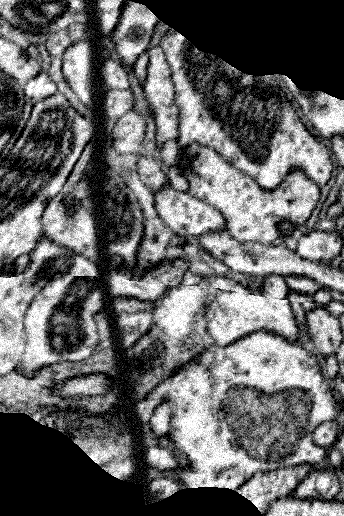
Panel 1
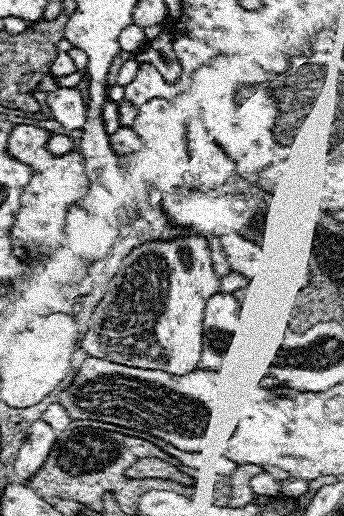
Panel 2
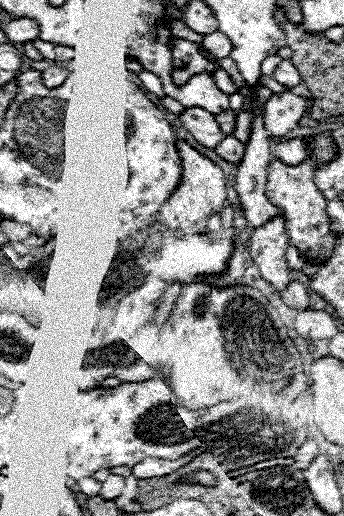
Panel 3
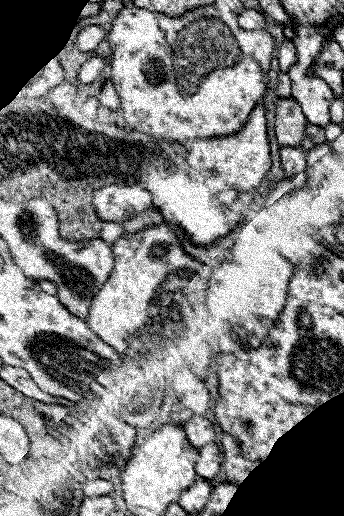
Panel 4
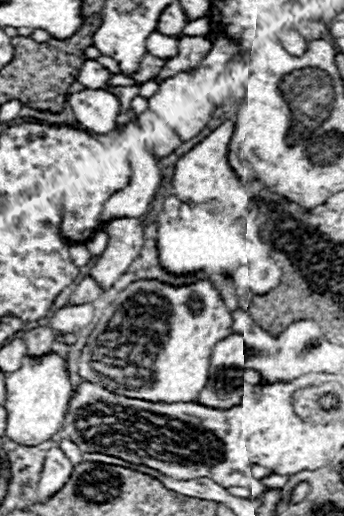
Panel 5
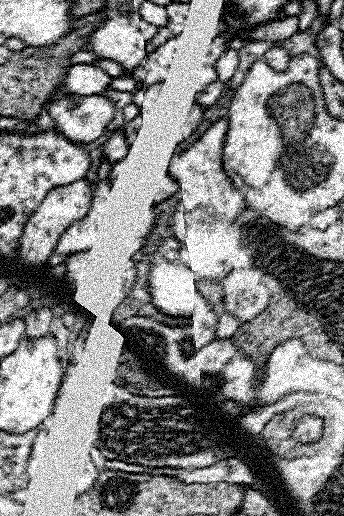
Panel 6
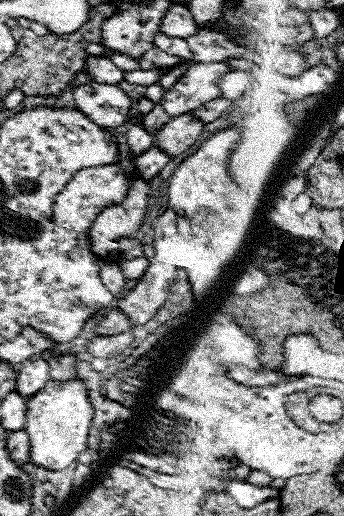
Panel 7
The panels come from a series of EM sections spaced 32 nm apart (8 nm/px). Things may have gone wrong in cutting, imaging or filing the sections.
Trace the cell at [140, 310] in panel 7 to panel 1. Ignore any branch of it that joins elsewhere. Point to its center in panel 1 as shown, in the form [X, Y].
[183, 215]

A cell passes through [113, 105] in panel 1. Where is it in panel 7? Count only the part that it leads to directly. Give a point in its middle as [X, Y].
[64, 368]

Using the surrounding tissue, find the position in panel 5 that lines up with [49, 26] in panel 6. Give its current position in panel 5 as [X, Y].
[68, 21]

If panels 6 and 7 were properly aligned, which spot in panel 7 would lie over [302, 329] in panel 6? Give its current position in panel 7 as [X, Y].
[316, 323]

